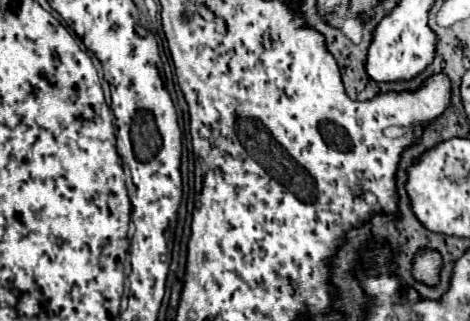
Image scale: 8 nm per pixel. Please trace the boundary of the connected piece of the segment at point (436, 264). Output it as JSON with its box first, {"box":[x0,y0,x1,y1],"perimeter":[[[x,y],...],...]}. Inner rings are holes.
{"box":[414,250,442,284],"perimeter":[[[422,250],[414,262],[414,278],[426,284],[436,284],[440,266],[442,266],[442,258],[438,252]]]}

